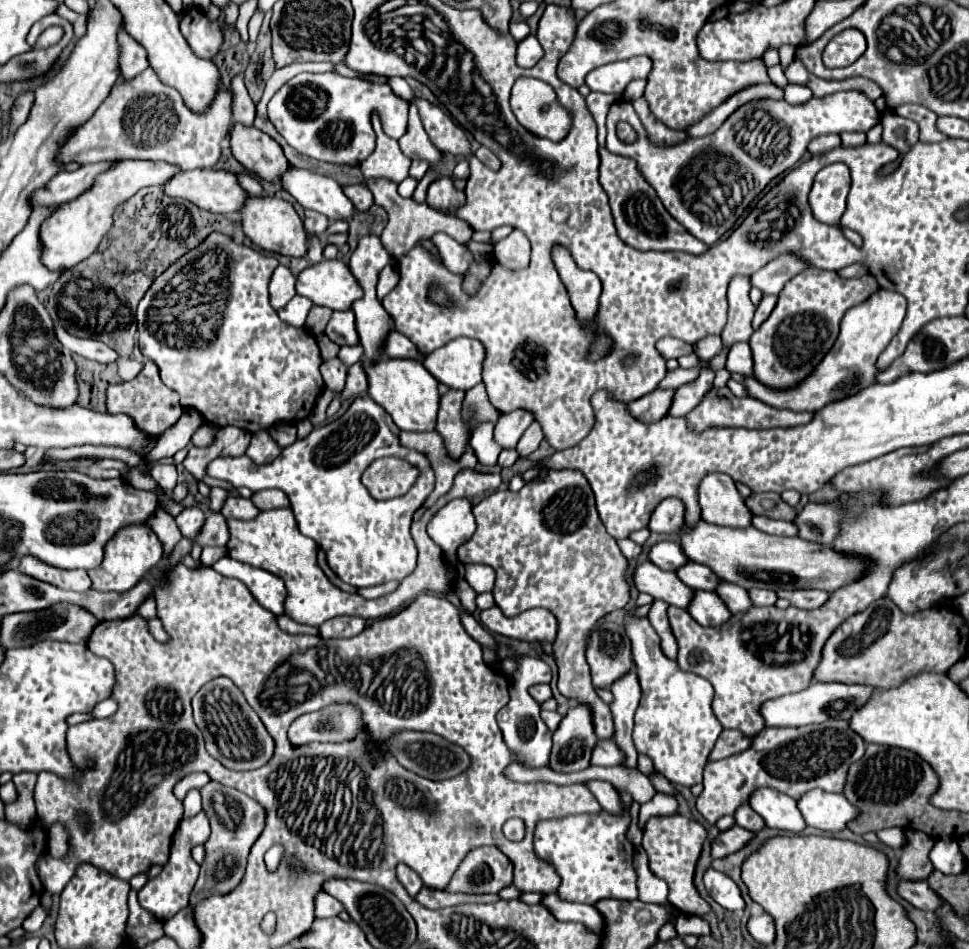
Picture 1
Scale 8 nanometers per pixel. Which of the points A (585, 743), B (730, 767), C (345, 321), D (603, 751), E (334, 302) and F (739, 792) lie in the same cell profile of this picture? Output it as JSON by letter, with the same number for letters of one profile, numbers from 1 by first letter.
{"A":1,"B":2,"C":3,"D":4,"E":5,"F":2}

